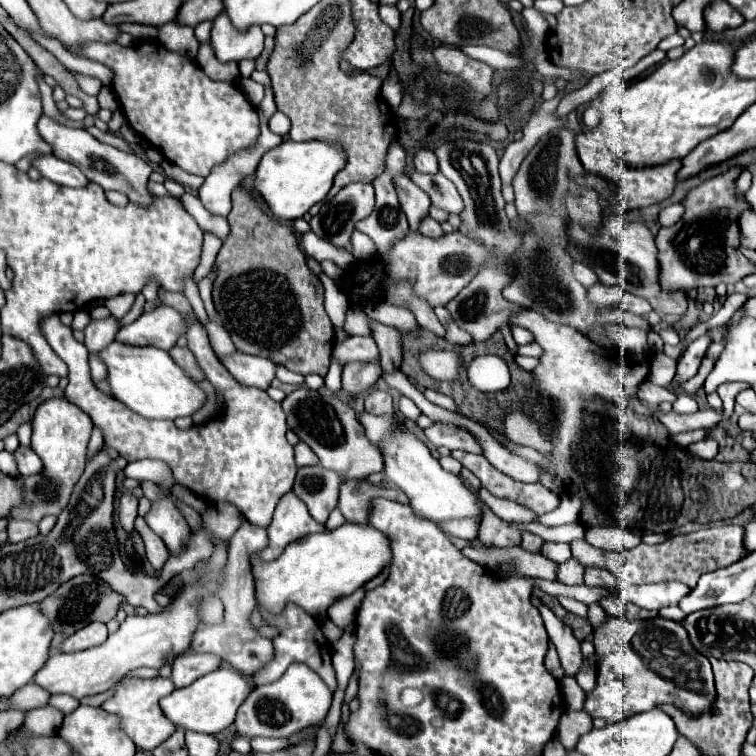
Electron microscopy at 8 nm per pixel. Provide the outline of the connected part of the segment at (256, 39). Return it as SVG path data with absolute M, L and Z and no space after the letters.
M220 13L214 19L210 45L220 63L230 63L230 61L238 63L242 59L256 59L262 53L262 43L264 35L260 27L250 27L246 33L240 33L230 25L224 13Z

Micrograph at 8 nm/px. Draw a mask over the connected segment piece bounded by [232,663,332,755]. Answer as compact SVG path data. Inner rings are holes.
M292 663L278 681L254 687L252 693L248 695L248 699L240 705L240 711L234 721L236 733L240 737L232 739L232 749L242 755L250 753L248 739L256 737L256 735L290 737L306 727L312 727L320 721L324 721L330 705L332 705L332 691L318 677L318 673L312 671L304 663Z

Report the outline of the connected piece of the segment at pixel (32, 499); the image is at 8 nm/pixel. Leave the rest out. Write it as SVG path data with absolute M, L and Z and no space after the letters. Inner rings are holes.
M52 397L38 405L32 417L32 449L42 459L44 471L38 477L24 479L24 503L12 511L14 517L38 523L44 515L58 515L68 505L70 493L86 467L86 447L92 429L92 419L66 397Z

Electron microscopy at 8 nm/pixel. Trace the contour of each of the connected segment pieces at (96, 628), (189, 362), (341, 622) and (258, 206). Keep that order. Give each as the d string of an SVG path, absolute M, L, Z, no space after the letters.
M90 623L88 627L76 631L74 635L70 635L64 643L62 643L62 651L64 653L72 653L72 651L84 651L90 647L96 647L100 643L104 643L108 637L108 629L104 623Z
M172 347L170 351L168 351L170 355L172 355L172 359L176 361L176 365L186 373L186 375L190 375L190 379L194 379L194 381L204 381L204 375L202 375L202 371L198 369L198 365L196 365L196 359L194 359L194 355L190 353L190 349L188 347Z
M358 589L352 595L348 595L344 599L338 599L338 603L328 609L330 621L344 631L348 627L348 623L354 621L356 611L358 611L358 607L362 603L362 597L364 597L364 589Z
M240 187L232 193L232 211L228 215L228 225L230 235L226 237L216 259L220 269L214 281L212 299L218 317L230 333L236 349L250 355L268 357L270 361L280 363L300 375L316 373L320 377L326 377L332 351L332 321L324 311L324 287L320 279L308 269L306 255L298 247L296 233L276 221L268 213L266 205L262 209L262 203Z

